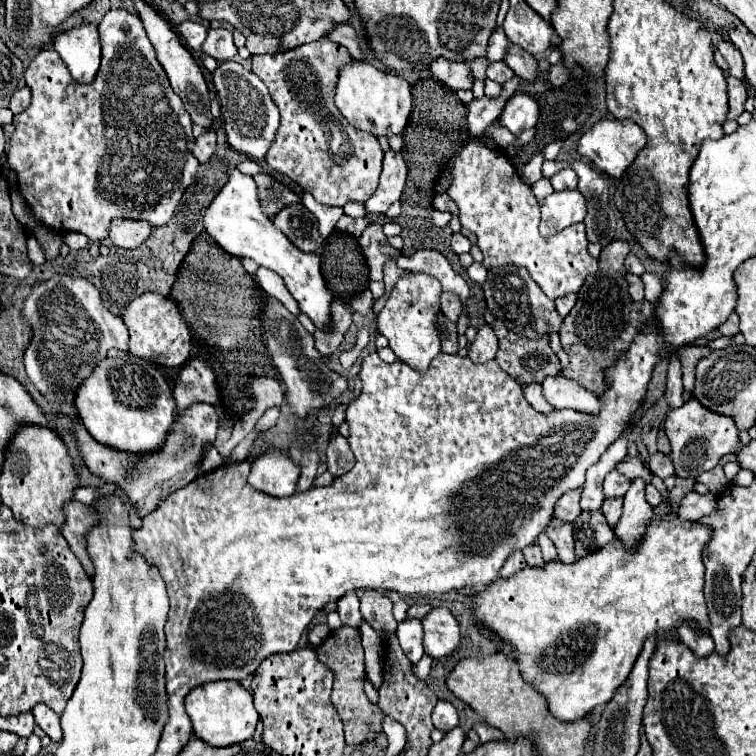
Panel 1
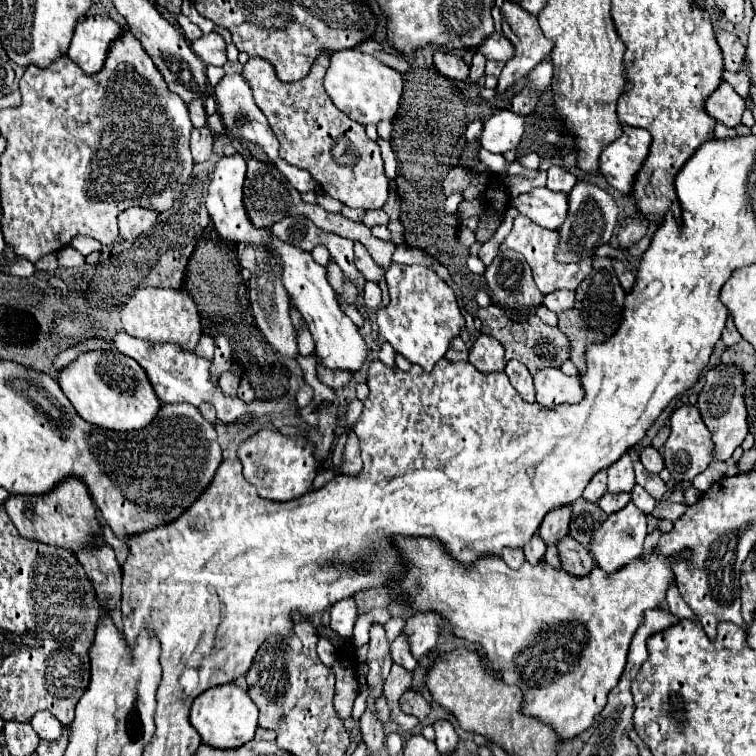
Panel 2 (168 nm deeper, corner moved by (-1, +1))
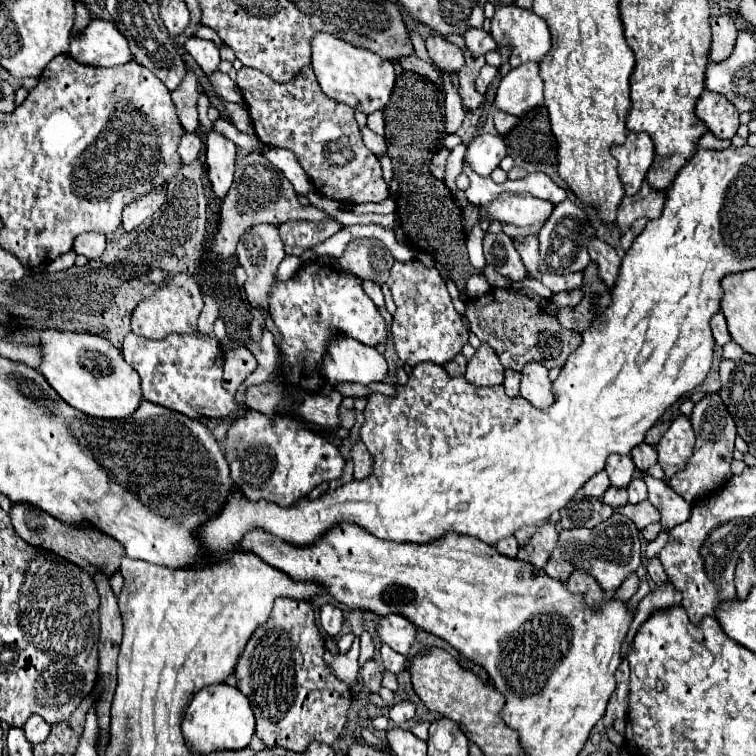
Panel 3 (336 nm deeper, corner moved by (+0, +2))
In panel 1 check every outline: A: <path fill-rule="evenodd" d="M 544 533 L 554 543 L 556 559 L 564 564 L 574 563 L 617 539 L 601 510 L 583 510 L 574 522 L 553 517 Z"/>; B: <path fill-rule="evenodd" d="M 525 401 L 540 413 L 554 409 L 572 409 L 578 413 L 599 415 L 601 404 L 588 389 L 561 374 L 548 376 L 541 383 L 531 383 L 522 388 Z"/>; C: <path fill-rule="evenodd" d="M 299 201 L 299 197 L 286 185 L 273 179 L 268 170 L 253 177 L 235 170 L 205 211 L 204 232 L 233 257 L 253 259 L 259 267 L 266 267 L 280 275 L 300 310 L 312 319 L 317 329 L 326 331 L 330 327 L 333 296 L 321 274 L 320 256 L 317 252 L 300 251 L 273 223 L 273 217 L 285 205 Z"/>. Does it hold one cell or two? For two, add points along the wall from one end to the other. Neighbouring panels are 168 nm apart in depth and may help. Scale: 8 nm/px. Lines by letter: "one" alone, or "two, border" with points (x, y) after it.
A: two, border (573, 522), (573, 553), (577, 557)
B: two, border (542, 384), (543, 396), (555, 408)
C: two, border (253, 177), (263, 212), (272, 218)

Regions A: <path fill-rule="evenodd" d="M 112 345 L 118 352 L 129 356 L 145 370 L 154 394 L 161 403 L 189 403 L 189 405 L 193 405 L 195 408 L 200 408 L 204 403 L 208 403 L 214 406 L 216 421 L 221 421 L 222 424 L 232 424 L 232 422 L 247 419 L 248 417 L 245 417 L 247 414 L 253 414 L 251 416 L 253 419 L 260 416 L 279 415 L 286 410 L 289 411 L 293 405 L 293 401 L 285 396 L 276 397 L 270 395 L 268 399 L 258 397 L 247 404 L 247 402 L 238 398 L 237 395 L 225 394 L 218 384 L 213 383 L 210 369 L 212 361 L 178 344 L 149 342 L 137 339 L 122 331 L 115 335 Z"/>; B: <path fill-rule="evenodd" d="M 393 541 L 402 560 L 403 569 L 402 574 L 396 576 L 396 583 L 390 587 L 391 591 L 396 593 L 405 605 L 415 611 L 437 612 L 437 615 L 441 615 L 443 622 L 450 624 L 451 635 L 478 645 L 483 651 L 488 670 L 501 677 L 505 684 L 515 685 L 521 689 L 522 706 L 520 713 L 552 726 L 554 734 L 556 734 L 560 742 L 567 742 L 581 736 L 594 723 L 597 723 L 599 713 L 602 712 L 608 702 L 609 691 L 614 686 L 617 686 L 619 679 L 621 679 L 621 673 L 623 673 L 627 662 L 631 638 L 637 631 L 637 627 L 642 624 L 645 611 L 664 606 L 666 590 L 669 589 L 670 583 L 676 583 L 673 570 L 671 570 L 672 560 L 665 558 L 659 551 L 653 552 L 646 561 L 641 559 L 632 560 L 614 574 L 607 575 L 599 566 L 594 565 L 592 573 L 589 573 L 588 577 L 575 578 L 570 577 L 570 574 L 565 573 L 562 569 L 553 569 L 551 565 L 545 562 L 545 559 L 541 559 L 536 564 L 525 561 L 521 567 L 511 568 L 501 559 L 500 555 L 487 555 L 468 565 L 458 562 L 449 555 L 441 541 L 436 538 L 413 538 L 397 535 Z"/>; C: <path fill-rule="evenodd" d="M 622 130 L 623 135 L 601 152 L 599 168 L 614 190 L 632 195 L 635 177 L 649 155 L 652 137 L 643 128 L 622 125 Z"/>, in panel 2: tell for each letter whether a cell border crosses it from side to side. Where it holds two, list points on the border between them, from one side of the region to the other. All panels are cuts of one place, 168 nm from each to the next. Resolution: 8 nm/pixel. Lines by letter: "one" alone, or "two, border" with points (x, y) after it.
A: one
B: one
C: one

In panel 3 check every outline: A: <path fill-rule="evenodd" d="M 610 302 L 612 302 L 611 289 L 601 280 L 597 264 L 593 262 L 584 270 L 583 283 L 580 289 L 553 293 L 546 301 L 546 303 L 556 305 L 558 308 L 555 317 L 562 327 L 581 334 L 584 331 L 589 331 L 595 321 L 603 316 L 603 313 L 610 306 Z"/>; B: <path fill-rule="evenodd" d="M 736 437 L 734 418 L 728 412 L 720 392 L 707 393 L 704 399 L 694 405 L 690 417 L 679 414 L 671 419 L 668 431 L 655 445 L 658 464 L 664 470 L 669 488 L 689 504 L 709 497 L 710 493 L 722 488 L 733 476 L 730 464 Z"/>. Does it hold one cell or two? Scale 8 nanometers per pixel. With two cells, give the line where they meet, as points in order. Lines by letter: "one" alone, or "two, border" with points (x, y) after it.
A: two, border (581, 287), (582, 295), (576, 304), (570, 307), (558, 308)
B: two, border (689, 417), (695, 433), (695, 444), (684, 468), (666, 479)

